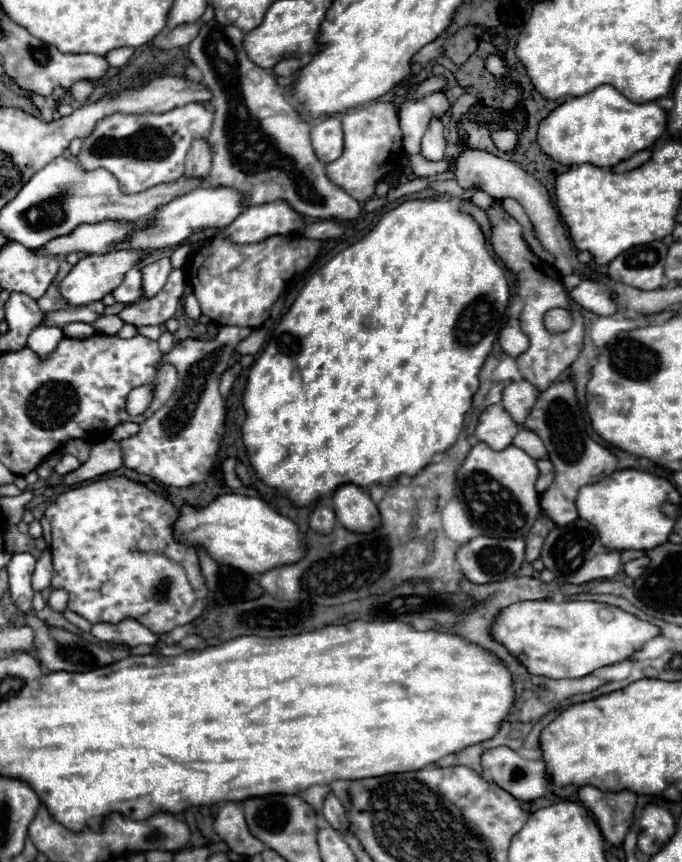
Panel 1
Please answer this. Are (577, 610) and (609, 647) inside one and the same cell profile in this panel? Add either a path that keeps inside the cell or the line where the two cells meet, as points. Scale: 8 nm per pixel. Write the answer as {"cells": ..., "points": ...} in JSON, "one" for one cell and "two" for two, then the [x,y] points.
{"cells":"one","points":[[593,629]]}

